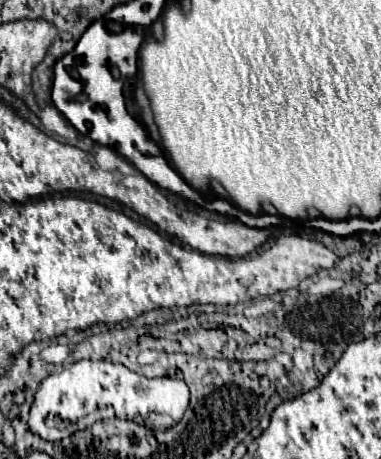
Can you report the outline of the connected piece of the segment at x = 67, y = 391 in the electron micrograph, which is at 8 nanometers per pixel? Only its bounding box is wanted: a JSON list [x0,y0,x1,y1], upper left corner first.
[29,360,189,442]

